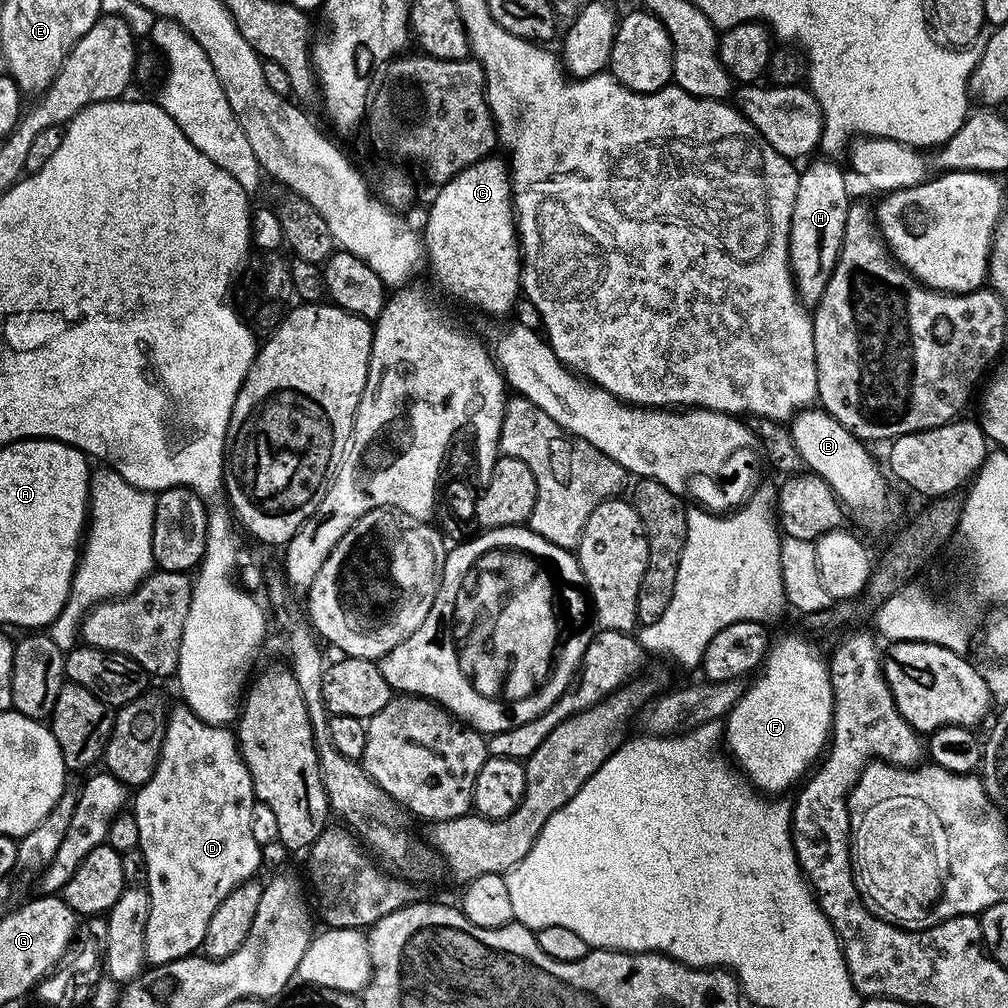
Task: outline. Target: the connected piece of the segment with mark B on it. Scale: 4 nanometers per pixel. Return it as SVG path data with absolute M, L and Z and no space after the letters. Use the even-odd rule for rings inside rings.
M819 406L796 413L790 421L794 446L802 454L804 468L813 476L821 476L828 483L837 500L868 528L880 532L900 516L900 504L888 485L885 469L868 453L869 445L858 439L842 422ZM884 472L885 476L884 477ZM852 511L852 512L851 512Z

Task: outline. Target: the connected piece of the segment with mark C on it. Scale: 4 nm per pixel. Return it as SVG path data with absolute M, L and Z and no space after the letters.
M496 159L479 160L439 185L440 193L433 198L428 221L422 227L422 239L433 278L449 288L454 299L480 312L504 316L515 309L522 296L522 257L512 207L510 168Z

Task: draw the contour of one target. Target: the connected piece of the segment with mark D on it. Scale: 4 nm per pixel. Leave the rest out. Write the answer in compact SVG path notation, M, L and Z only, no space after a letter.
M186 706L173 707L168 714L168 725L166 726L166 734L162 742L162 750L160 757L156 763L156 769L150 779L135 789L134 804L136 800L136 808L134 807L134 815L138 826L141 830L148 828L156 828L156 840L160 844L172 844L172 849L167 852L166 849L160 848L156 852L156 860L154 856L154 884L156 880L156 892L150 895L150 918L146 922L146 950L144 955L149 965L169 964L175 960L181 960L183 956L193 955L203 945L204 935L206 934L206 926L210 922L210 914L214 914L214 910L218 910L218 906L222 902L222 898L226 898L226 894L230 894L230 890L234 890L240 884L245 884L257 875L256 871L261 871L260 849L261 841L256 841L256 832L252 829L252 804L254 805L254 793L252 790L252 779L250 778L250 770L246 766L246 762L240 756L240 746L236 742L235 731L231 727L221 726L218 724L207 724L202 722L202 718L198 718L198 714L194 714Z

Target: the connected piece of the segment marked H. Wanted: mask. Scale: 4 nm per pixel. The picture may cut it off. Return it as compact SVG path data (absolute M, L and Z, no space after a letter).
M824 158L824 159L828 159L828 160L813 159L811 162L808 162L808 163L813 162L813 164L808 164L805 166L805 168L801 167L799 169L800 177L798 178L798 194L794 194L794 214L790 214L790 266L792 267L792 281L794 281L794 283L796 284L796 293L800 295L801 304L805 306L814 306L822 298L822 290L826 290L826 282L830 282L830 274L834 274L834 266L838 262L838 254L842 250L842 242L844 241L844 235L846 234L846 214L848 213L848 205L850 203L850 197L848 197L848 180L846 177L844 177L843 170L840 169L839 166L836 165L834 161L832 161L835 159L832 158Z

